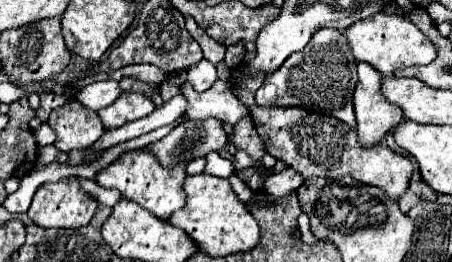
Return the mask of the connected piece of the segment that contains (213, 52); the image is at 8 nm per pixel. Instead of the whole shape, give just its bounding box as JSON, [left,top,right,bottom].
[186,17,226,65]

